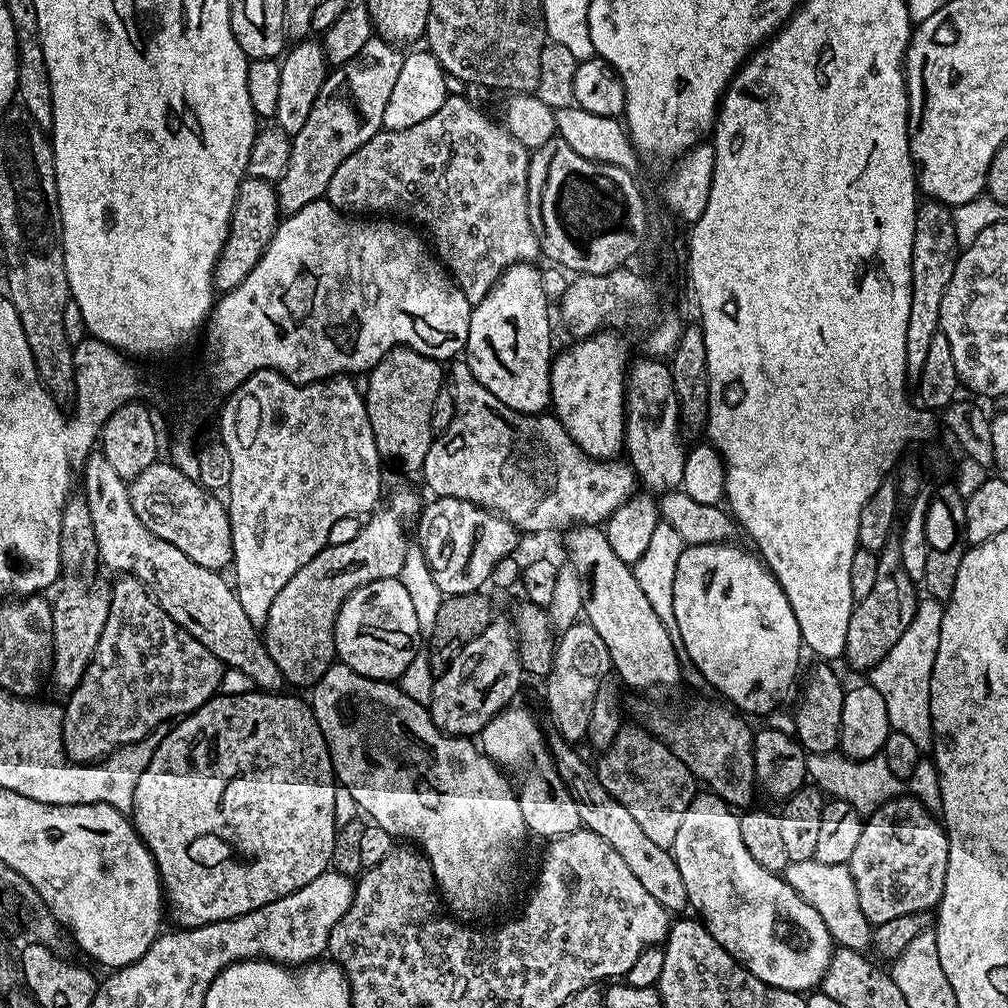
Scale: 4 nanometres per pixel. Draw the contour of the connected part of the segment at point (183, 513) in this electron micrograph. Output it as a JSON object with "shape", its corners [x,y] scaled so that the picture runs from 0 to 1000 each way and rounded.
{"shape":[[[168,458],[145,462],[127,481],[129,499],[141,522],[164,538],[177,542],[197,562],[218,567],[230,559],[230,531],[223,497],[205,488],[200,479],[189,476]]]}

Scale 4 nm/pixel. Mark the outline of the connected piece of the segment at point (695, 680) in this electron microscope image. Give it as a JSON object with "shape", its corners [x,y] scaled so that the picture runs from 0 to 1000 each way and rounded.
{"shape":[[[648,519],[647,529],[641,538],[641,546],[637,549],[637,554],[633,554],[633,558],[626,561],[626,564],[629,573],[633,573],[633,581],[637,581],[637,589],[641,589],[645,601],[649,601],[649,609],[657,613],[657,621],[661,621],[665,637],[669,637],[669,645],[675,658],[676,676],[690,683],[698,679],[698,670],[696,665],[692,665],[692,661],[688,661],[685,649],[681,649],[681,641],[677,641],[677,628],[673,626],[673,617],[669,613],[669,565],[673,565],[673,554],[677,554],[680,543],[677,530],[673,530],[673,526],[669,526],[667,520]]]}

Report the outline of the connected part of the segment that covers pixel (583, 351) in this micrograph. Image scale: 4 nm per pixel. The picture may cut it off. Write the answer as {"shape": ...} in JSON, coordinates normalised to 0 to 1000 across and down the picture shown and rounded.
{"shape":[[[596,327],[581,337],[571,337],[568,345],[553,352],[548,358],[548,399],[550,412],[569,435],[571,441],[588,456],[606,457],[616,451],[619,443],[619,390],[621,388],[621,360],[619,345],[611,338],[607,327]]]}

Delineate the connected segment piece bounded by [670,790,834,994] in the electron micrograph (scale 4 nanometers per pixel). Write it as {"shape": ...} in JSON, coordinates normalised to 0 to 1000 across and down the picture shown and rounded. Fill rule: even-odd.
{"shape":[[[705,784],[695,785],[687,793],[685,800],[681,800],[681,809],[673,818],[673,827],[665,844],[681,879],[682,896],[687,896],[688,903],[691,905],[688,906],[704,928],[740,962],[744,962],[748,970],[756,970],[756,974],[776,982],[801,985],[809,981],[821,964],[827,943],[823,923],[819,915],[815,915],[812,903],[801,897],[778,874],[777,868],[752,859],[752,855],[744,851],[744,843],[736,839],[734,810],[726,806],[729,806],[727,799],[721,798]]]}

